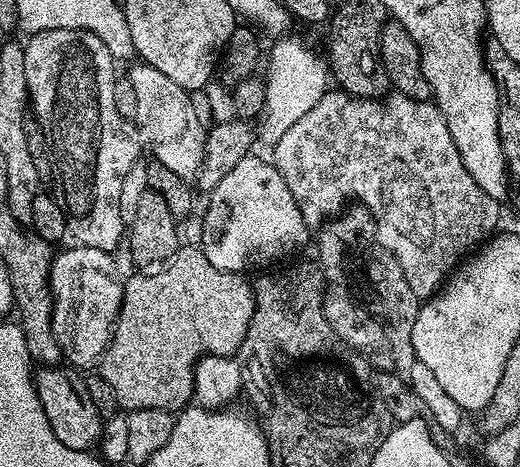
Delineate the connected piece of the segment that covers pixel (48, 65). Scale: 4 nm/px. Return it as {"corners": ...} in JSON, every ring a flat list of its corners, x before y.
{"corners":[[50,29,49,31,38,31,31,36,29,43,23,44,24,60,26,61,26,85,28,86,28,101,30,104,31,114,36,115,36,123,39,134,46,140,47,146,50,148,50,159,56,163,56,179,60,182,59,194,62,196,62,206,68,216,68,229,73,239,79,246,93,247,94,249,102,249,103,251,115,252,115,247,121,246,122,240,126,235,126,227,120,217,120,194,122,193,122,181,126,177,126,173,130,173,130,169,141,158,140,143,142,147,142,135,133,120,124,119,122,113,118,113,118,105,114,105,114,85,118,78,116,72,117,64,114,62,111,53,106,49,106,45,102,45,102,41,92,31,79,31,78,29]]}

